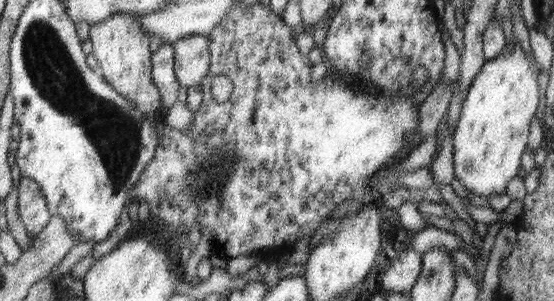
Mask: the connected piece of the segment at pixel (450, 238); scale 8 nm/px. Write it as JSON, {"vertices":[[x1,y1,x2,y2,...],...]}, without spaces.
{"vertices":[[429,226,426,230,420,232,406,233,408,239,404,241,404,246,414,248,417,252,425,252,442,246,450,249,463,249,461,246,461,237,453,232]]}

